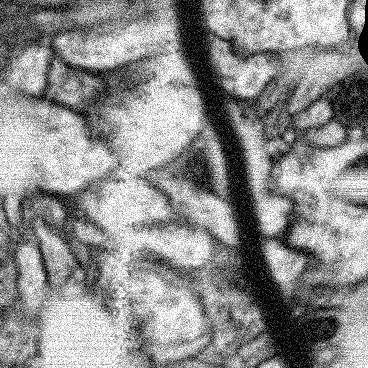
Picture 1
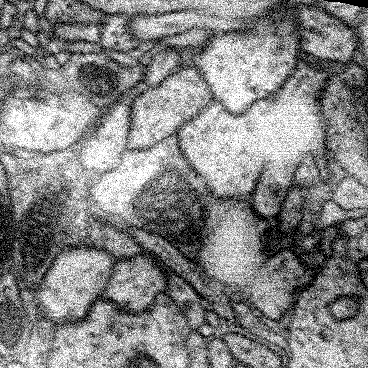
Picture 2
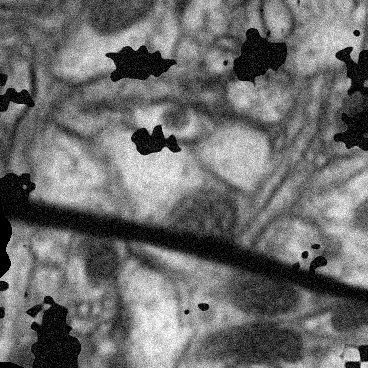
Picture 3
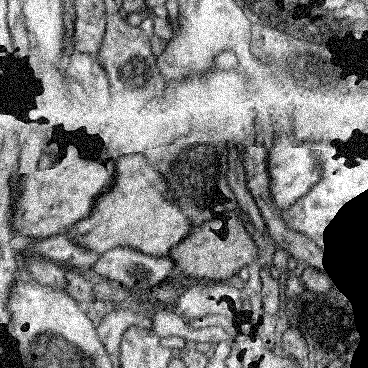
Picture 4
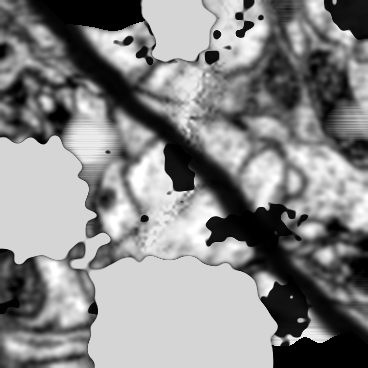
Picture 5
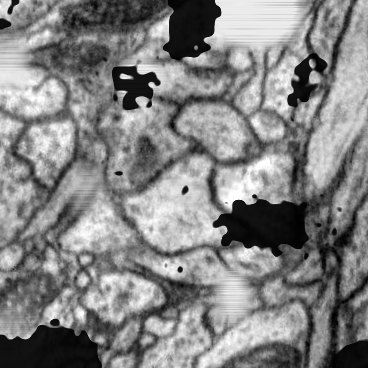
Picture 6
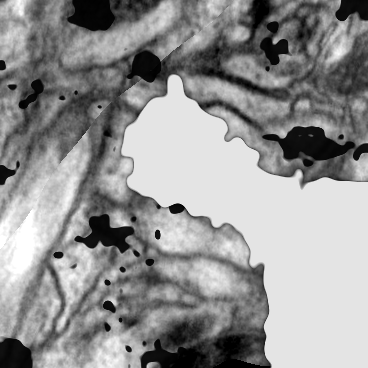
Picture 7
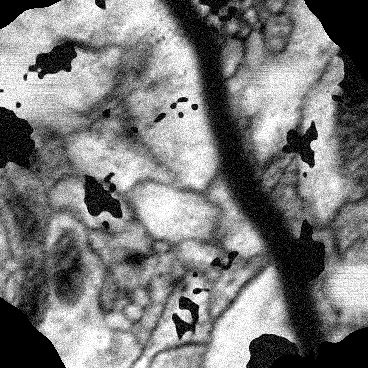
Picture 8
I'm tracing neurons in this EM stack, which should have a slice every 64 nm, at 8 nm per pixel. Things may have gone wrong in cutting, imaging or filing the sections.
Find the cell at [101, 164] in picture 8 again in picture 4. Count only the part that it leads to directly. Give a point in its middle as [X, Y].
[192, 154]

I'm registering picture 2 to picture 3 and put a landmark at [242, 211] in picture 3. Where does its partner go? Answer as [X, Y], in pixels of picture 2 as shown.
[176, 248]

